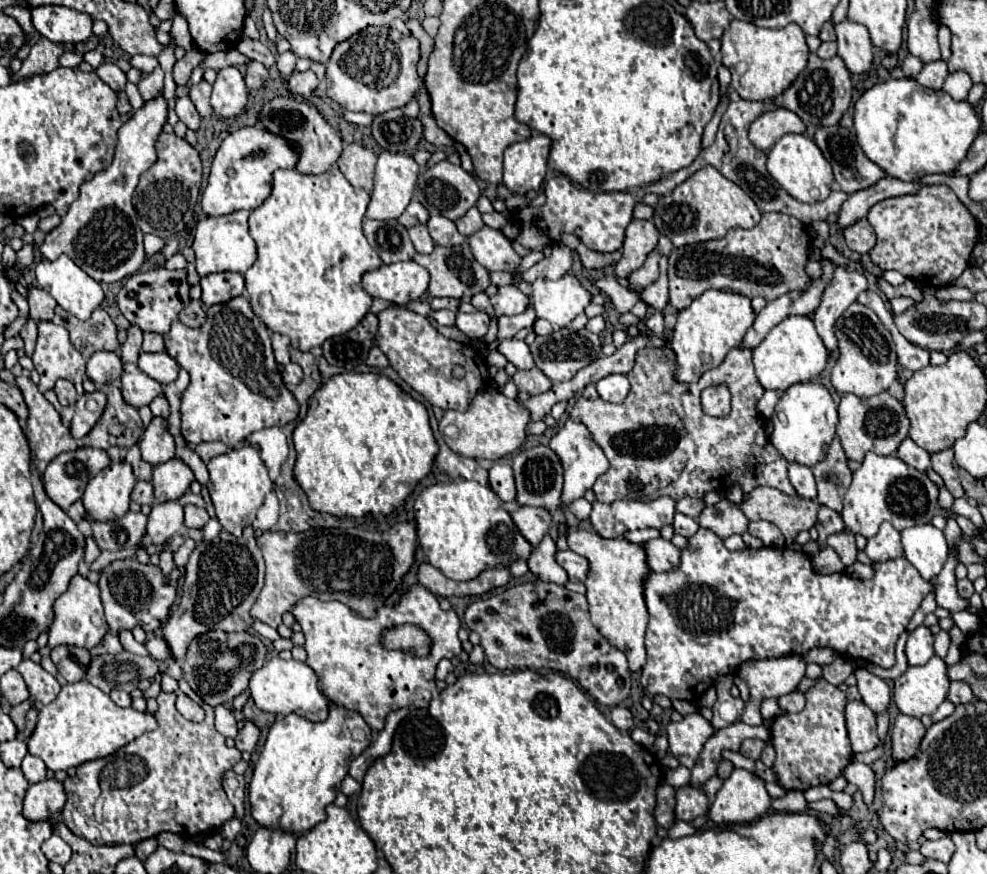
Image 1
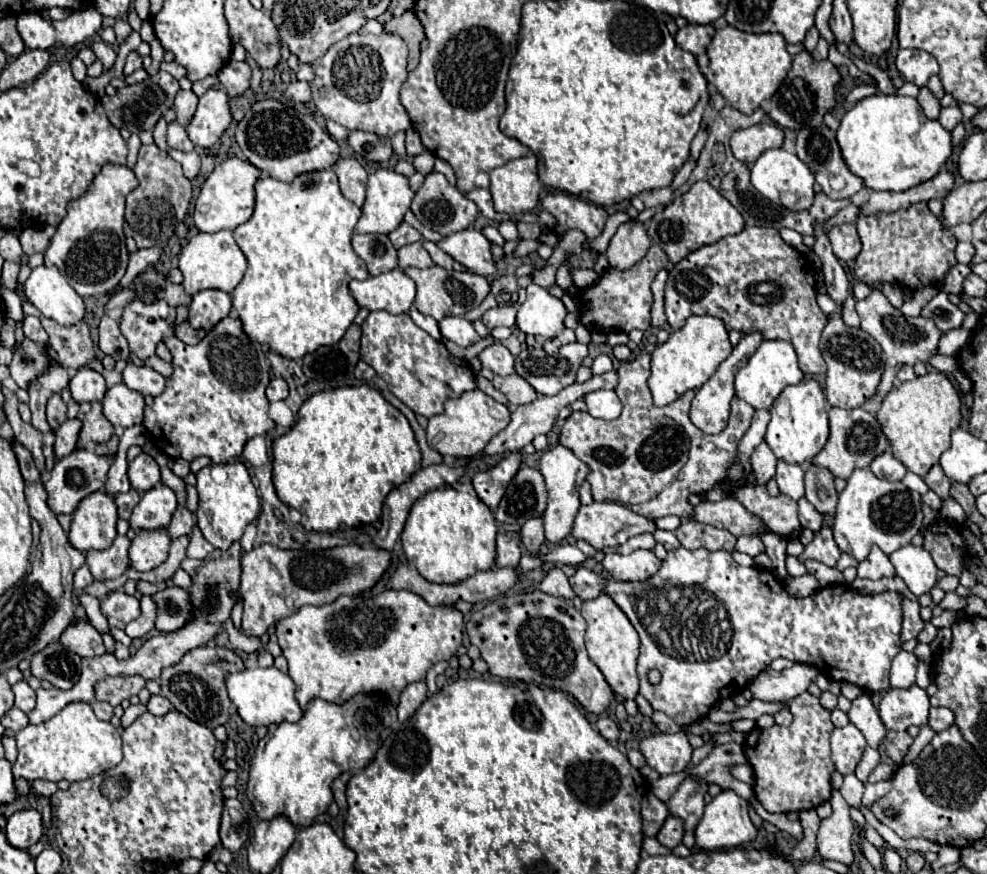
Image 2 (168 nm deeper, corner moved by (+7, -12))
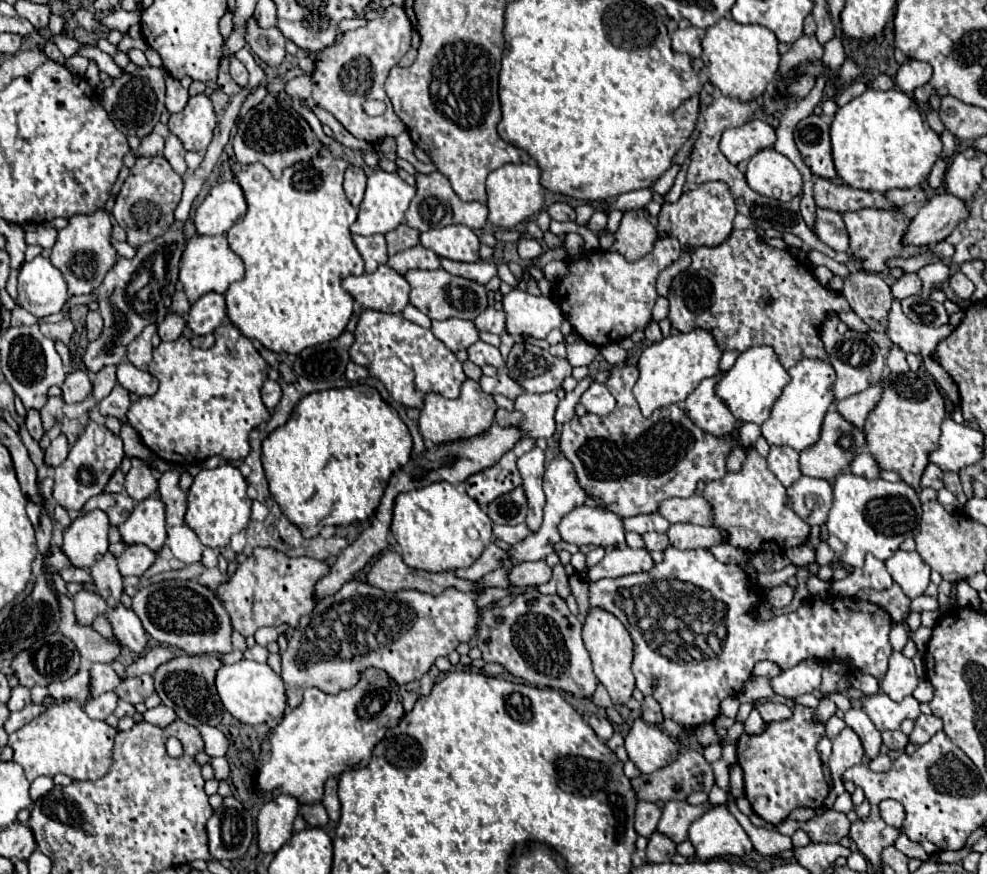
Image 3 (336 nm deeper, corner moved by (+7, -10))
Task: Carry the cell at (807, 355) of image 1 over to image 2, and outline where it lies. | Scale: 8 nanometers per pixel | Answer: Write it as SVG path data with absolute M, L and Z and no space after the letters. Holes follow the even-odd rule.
M765 340L759 350L751 356L745 368L741 368L735 376L735 394L749 402L755 410L765 408L769 410L775 398L783 392L783 388L791 384L799 384L803 380L803 370L797 362L797 352L791 342L787 340Z

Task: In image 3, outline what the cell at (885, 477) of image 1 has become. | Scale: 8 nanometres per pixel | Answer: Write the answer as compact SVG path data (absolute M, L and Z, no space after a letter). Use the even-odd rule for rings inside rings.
M839 474L833 482L833 506L827 518L827 544L835 556L851 568L859 568L871 552L879 560L891 558L905 538L913 538L921 524L919 494L903 480L885 482L881 478L867 480L851 474Z

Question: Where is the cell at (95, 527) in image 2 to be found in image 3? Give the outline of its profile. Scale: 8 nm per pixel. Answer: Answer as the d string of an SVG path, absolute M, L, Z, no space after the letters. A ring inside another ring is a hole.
M101 510L87 512L71 522L63 534L63 554L75 568L91 568L109 548L109 518Z

